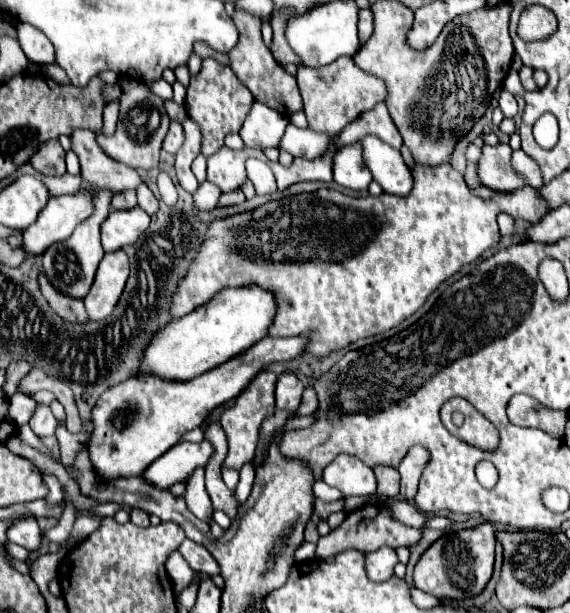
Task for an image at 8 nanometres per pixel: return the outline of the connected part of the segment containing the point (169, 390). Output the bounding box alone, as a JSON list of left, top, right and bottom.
[86,336,304,482]

